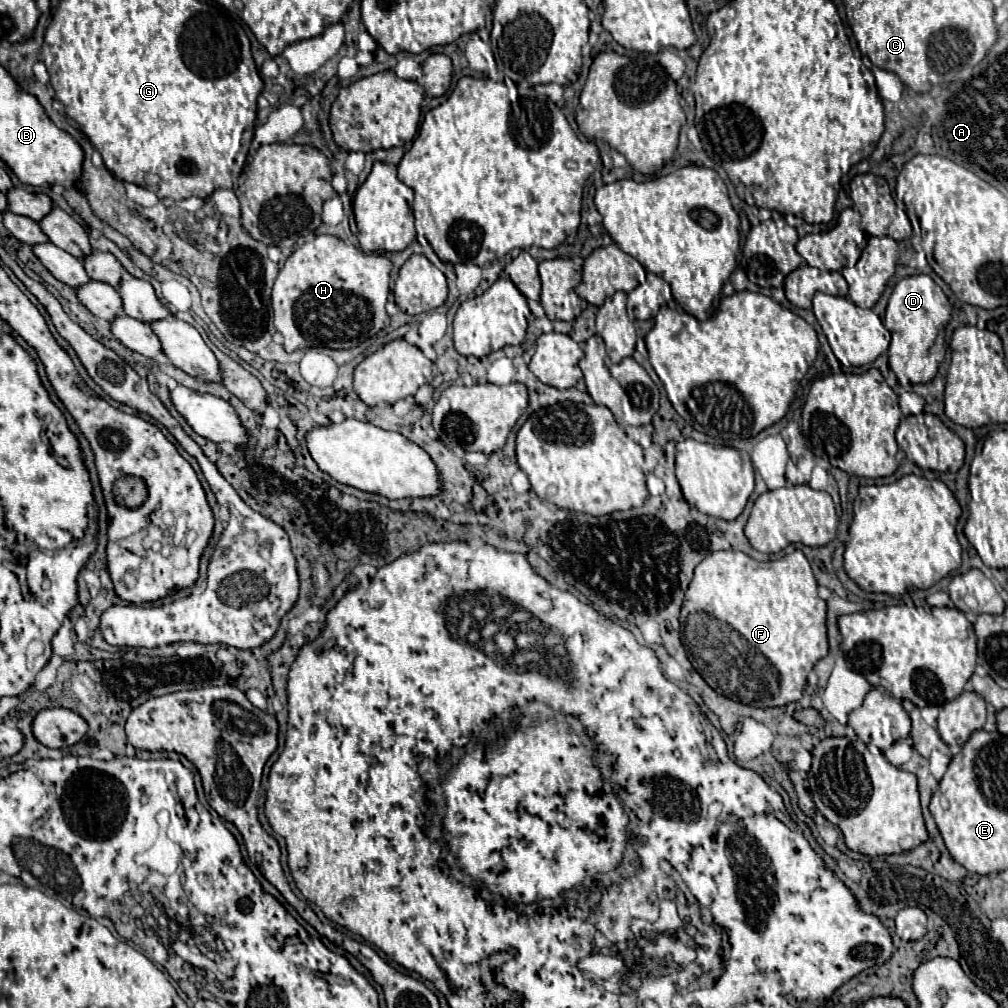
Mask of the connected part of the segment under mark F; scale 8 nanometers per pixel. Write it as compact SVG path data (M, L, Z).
M738 550L710 552L694 568L694 578L684 596L688 616L682 626L682 642L688 660L710 688L730 700L758 708L796 702L806 686L806 676L828 654L826 602L818 598L816 590L816 578L800 550L768 562L758 562Z

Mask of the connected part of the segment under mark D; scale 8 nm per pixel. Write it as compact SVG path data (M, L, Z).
M926 274L906 276L894 286L886 306L883 323L892 334L888 346L888 364L902 386L930 382L937 375L946 353L944 337L938 336L938 332L948 322L950 322L950 302L942 292L942 288L930 276Z

